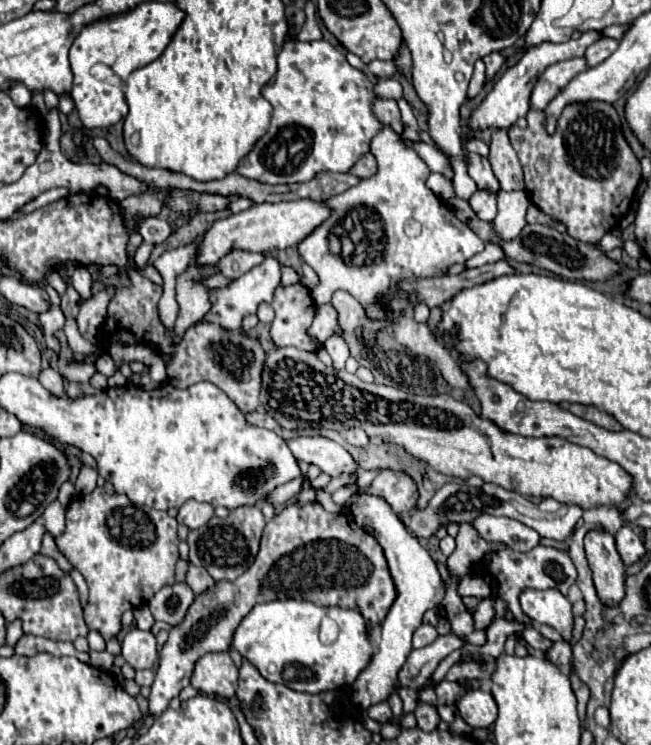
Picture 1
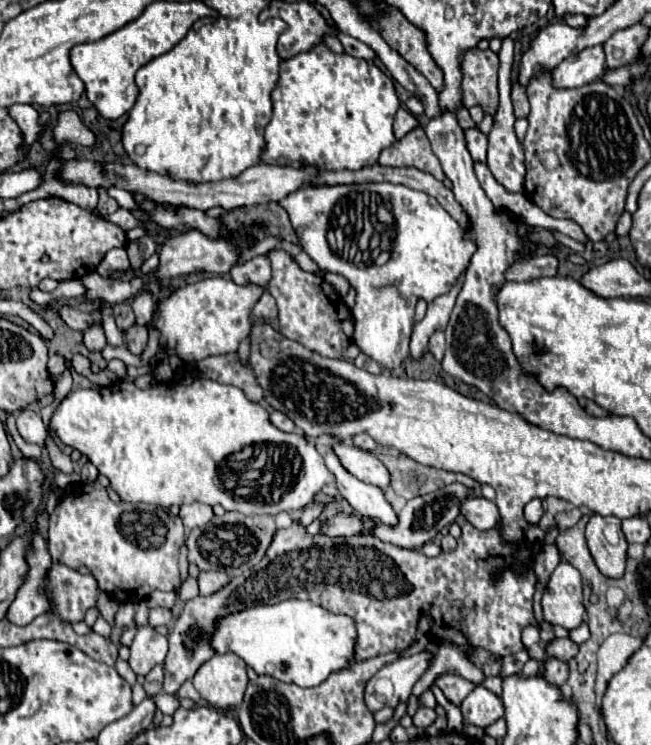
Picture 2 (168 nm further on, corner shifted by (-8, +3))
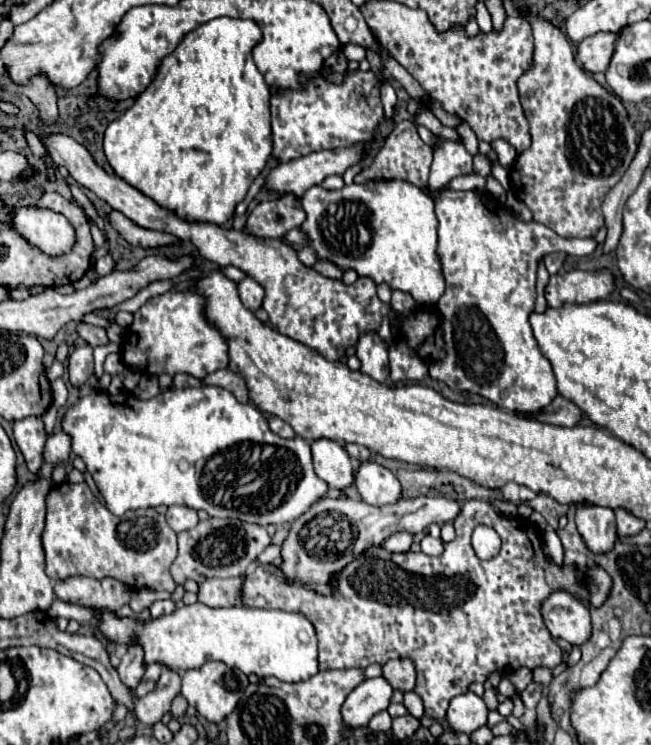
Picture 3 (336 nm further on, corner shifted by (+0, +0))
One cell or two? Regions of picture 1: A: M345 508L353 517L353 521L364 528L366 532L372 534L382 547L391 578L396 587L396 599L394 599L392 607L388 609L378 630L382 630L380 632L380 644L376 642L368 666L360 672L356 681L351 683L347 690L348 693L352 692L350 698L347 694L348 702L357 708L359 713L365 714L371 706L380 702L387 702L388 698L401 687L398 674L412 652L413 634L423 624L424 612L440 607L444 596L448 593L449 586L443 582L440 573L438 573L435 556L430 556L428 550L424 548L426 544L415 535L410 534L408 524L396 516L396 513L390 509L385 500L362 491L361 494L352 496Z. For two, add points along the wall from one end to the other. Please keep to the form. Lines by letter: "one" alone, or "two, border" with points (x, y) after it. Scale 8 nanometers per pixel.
A: one

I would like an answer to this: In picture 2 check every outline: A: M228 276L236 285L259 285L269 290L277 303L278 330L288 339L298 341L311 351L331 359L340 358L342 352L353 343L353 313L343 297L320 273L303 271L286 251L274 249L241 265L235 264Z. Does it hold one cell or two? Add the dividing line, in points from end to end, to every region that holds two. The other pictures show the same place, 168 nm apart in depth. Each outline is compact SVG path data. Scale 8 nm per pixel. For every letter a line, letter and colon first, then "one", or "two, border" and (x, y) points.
A: two, border (265, 255), (270, 264), (270, 283), (268, 288)

